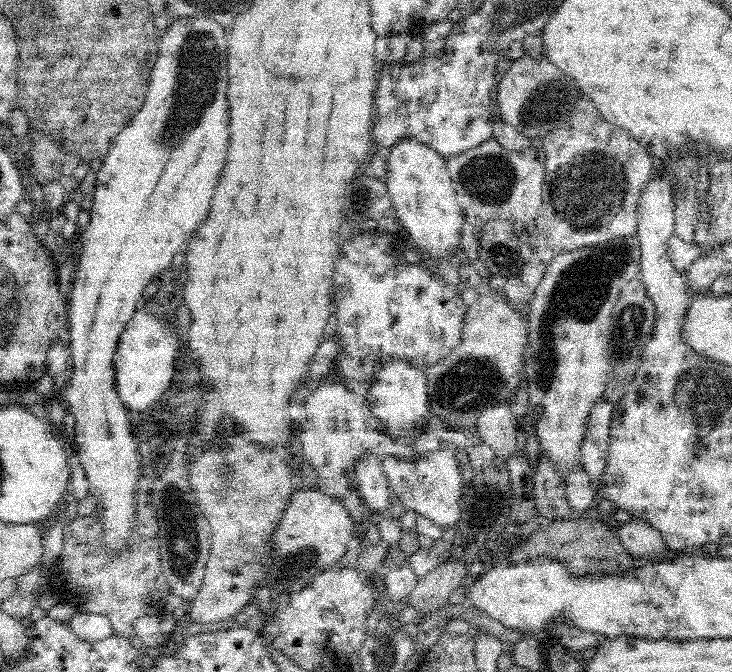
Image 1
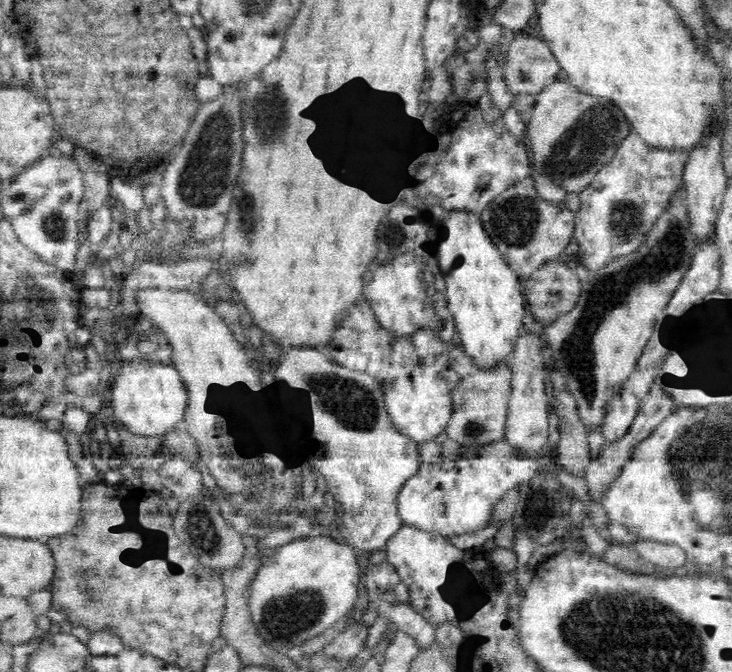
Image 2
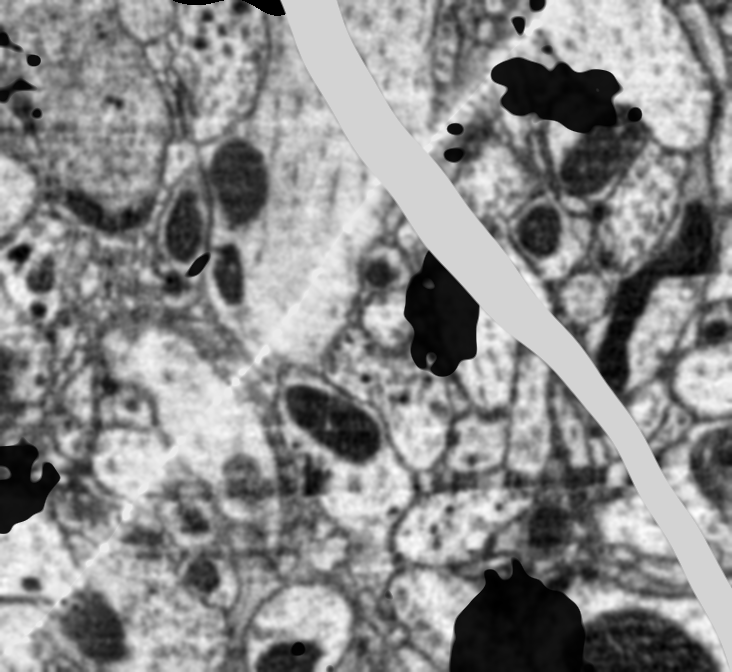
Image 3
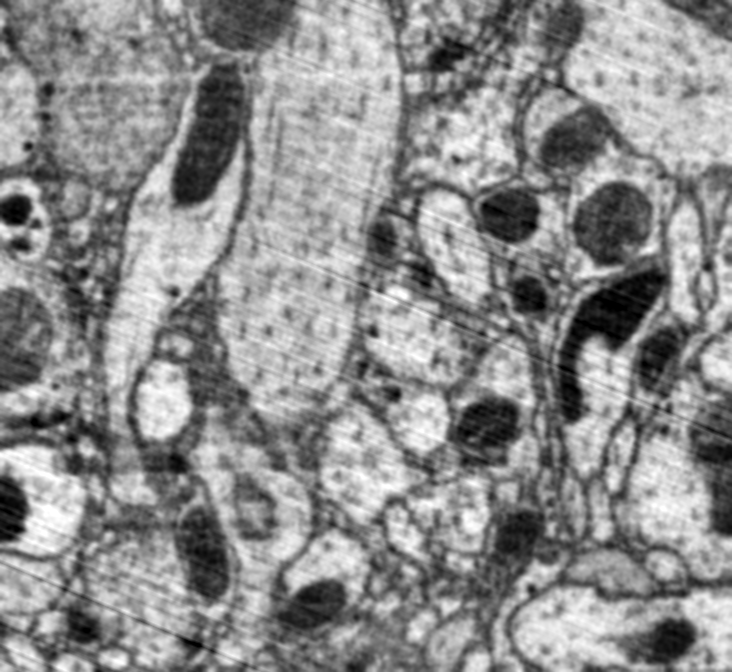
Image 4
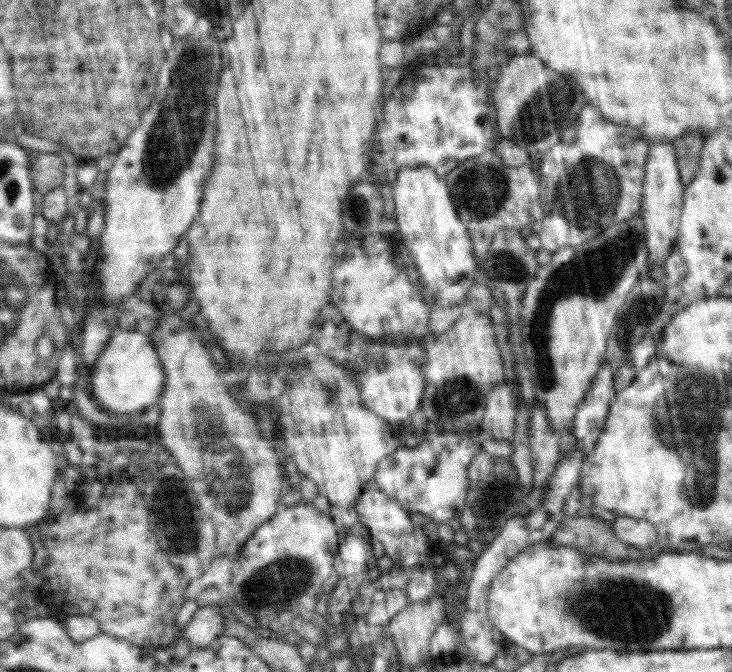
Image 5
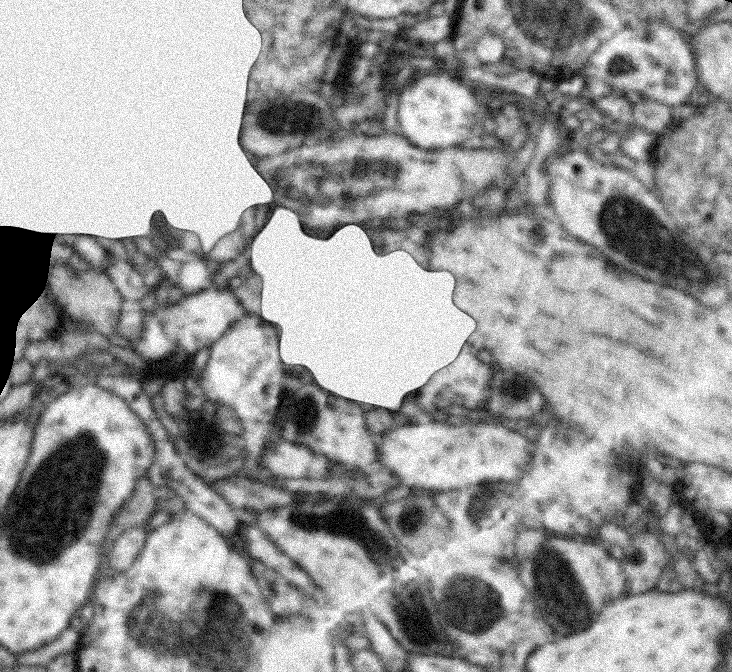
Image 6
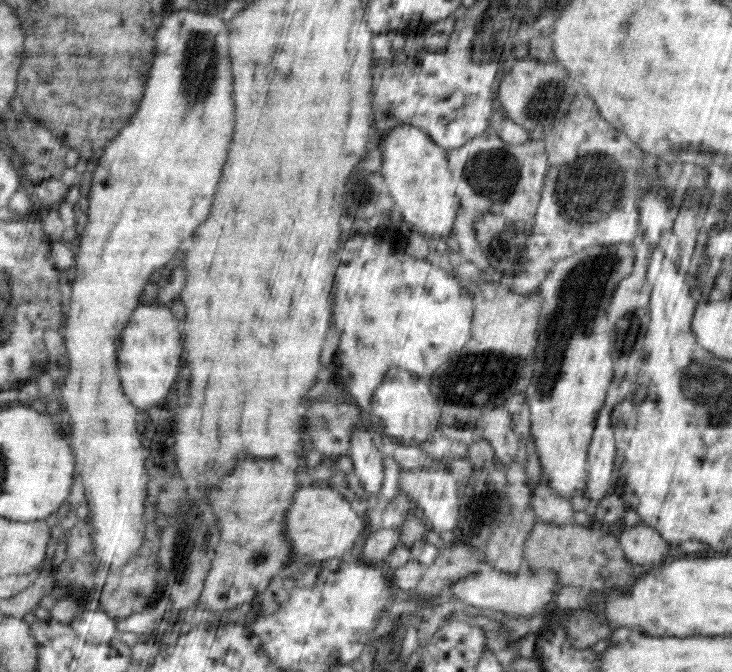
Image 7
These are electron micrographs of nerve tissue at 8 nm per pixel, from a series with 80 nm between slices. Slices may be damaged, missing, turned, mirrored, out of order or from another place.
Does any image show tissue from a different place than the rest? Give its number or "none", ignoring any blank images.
none

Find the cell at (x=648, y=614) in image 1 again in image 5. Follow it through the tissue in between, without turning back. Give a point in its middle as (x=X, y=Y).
(x=547, y=599)

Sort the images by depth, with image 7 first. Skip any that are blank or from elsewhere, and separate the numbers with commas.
7, 1, 4, 5, 6, 2, 3

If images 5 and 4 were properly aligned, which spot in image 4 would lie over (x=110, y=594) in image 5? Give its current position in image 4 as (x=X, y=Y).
(x=137, y=627)

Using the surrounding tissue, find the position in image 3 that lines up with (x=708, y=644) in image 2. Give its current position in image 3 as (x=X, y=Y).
(x=719, y=662)

